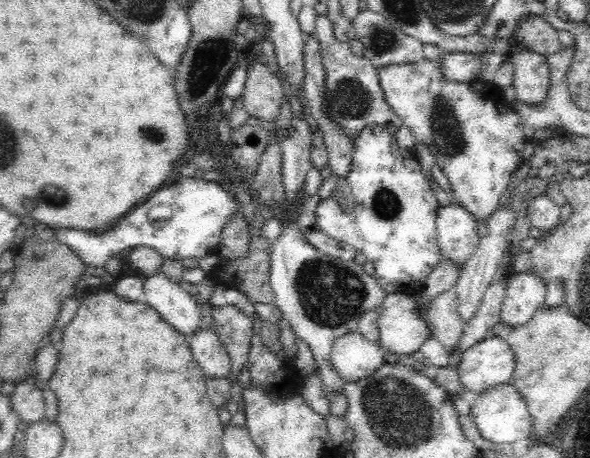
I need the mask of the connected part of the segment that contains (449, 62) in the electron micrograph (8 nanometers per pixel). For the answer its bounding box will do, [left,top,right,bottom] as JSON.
[440,53,480,83]

